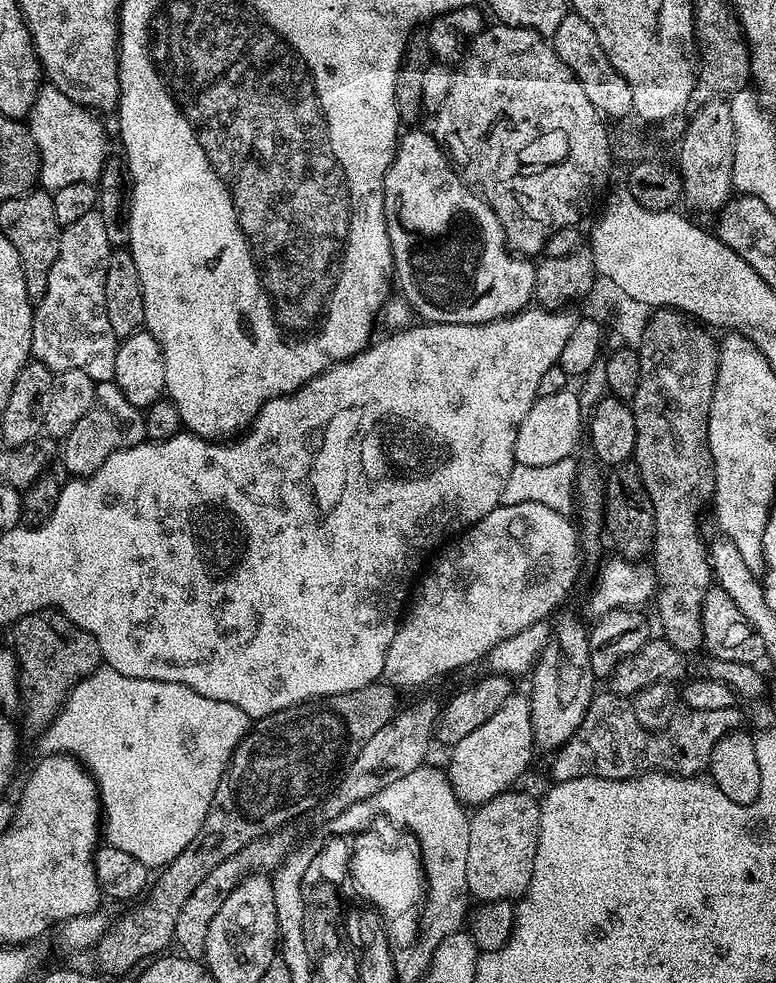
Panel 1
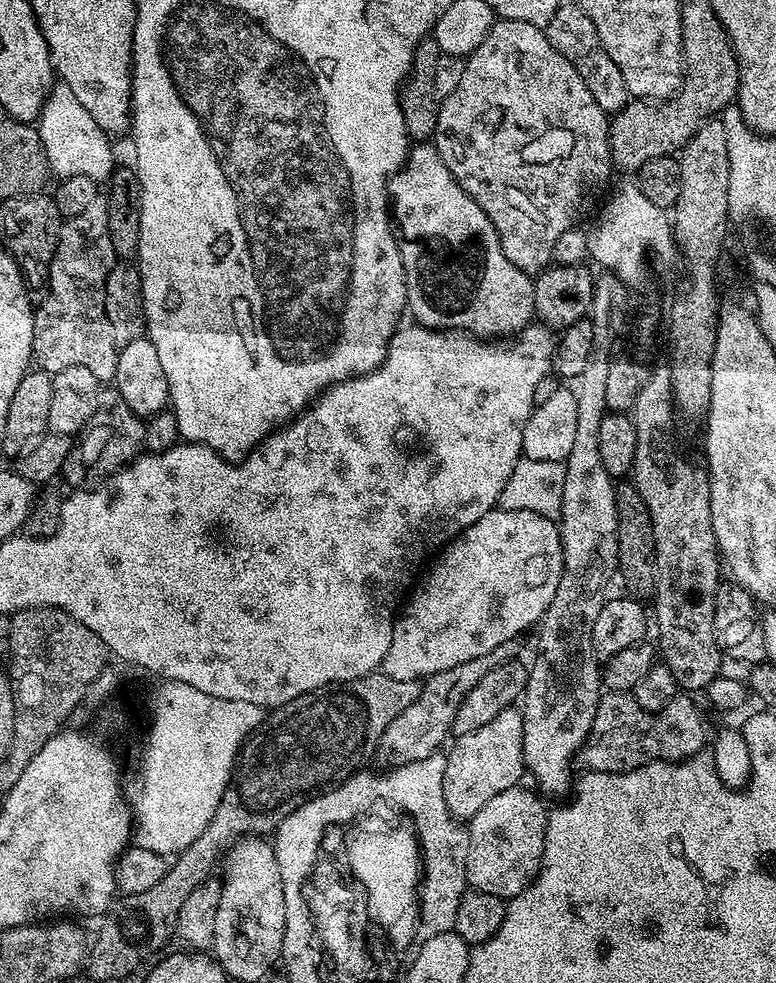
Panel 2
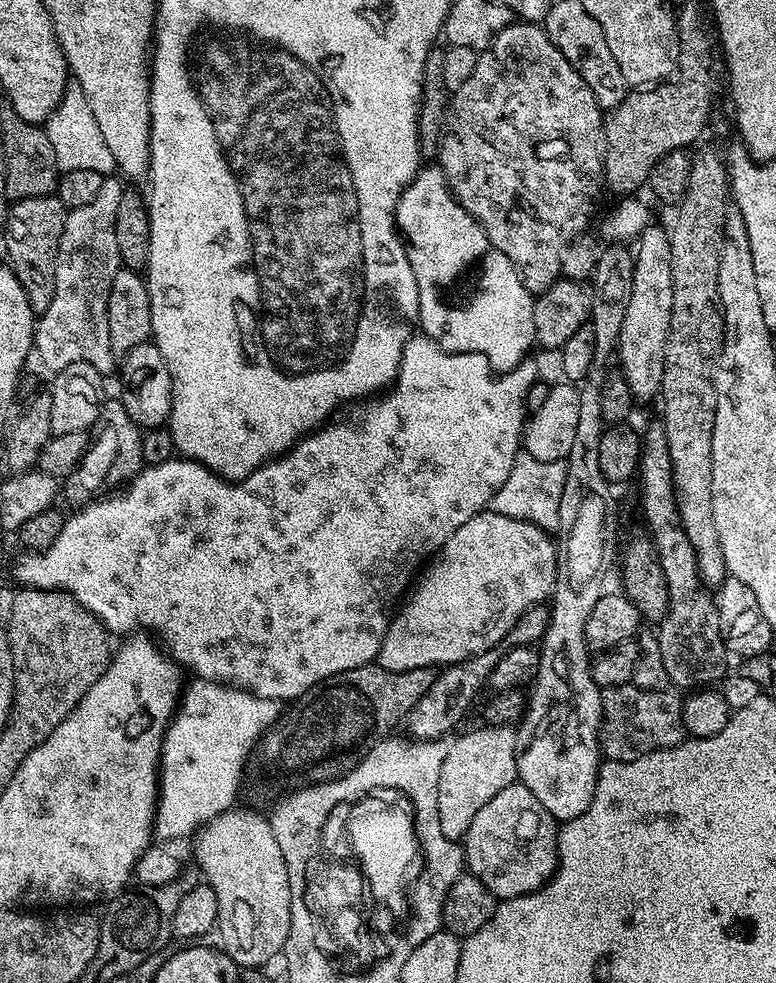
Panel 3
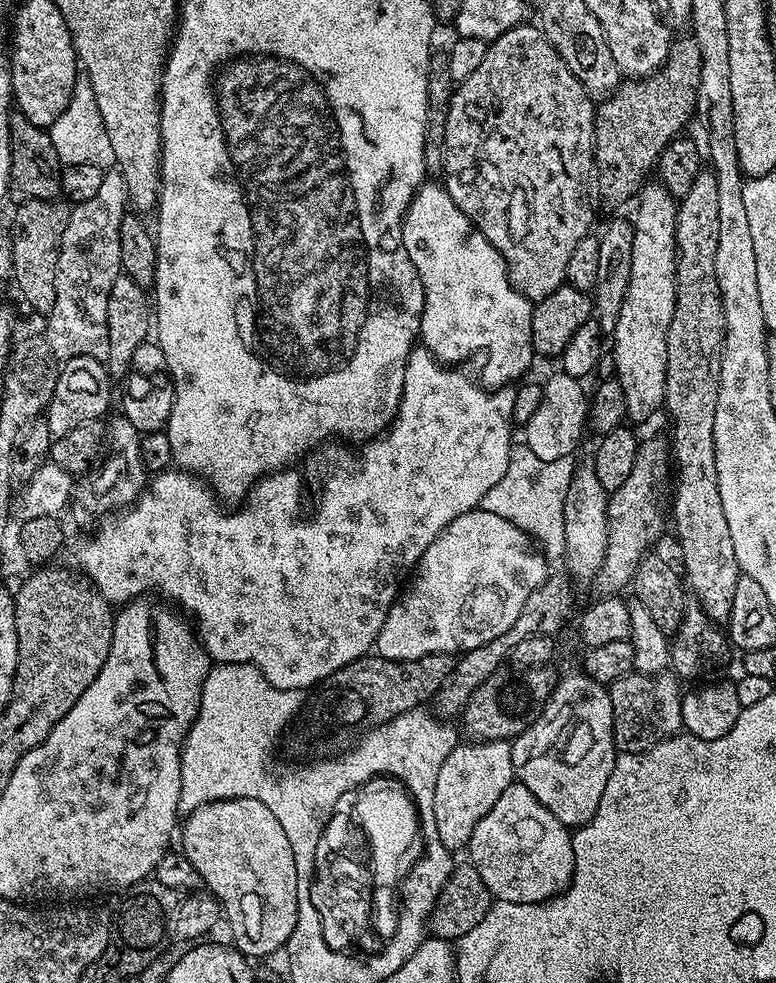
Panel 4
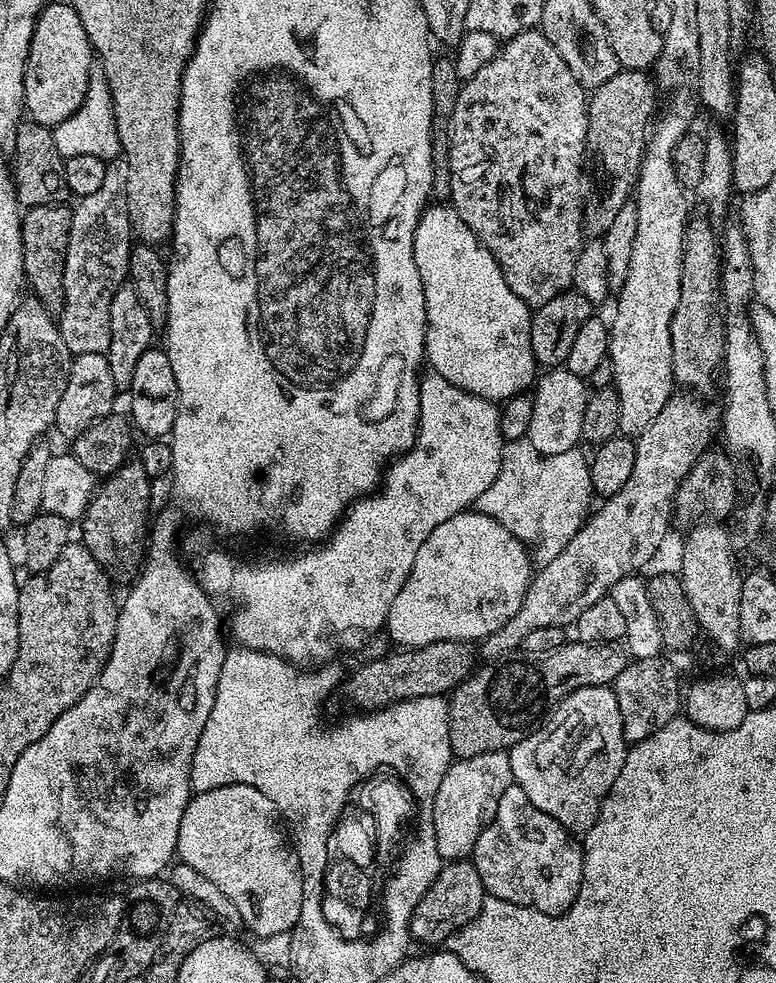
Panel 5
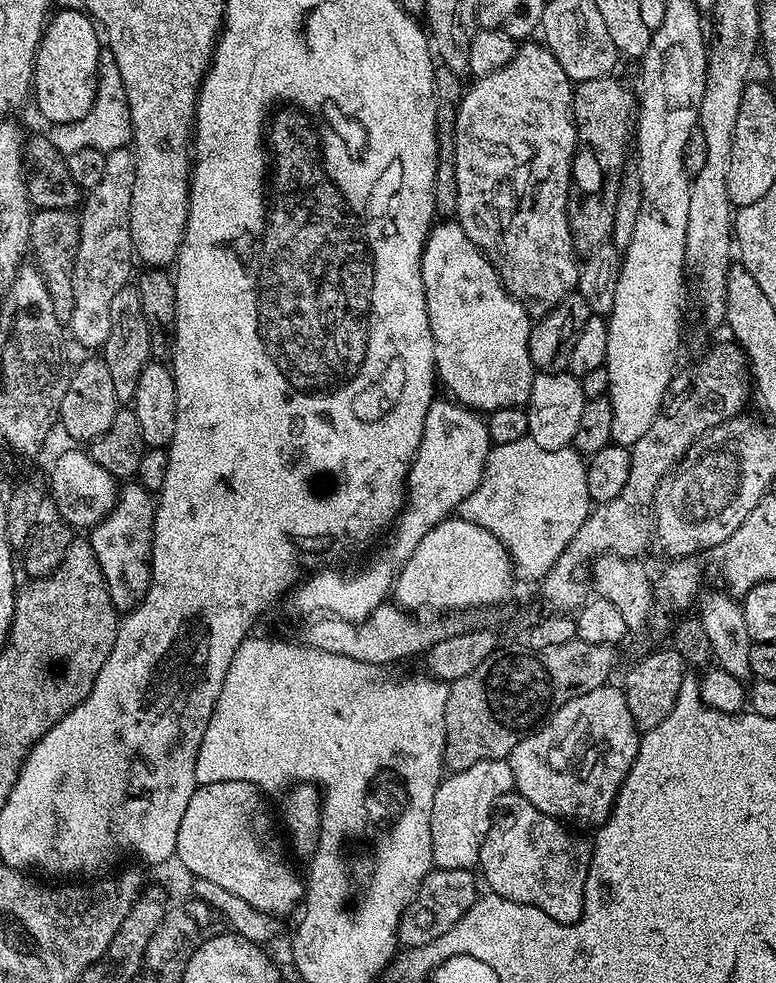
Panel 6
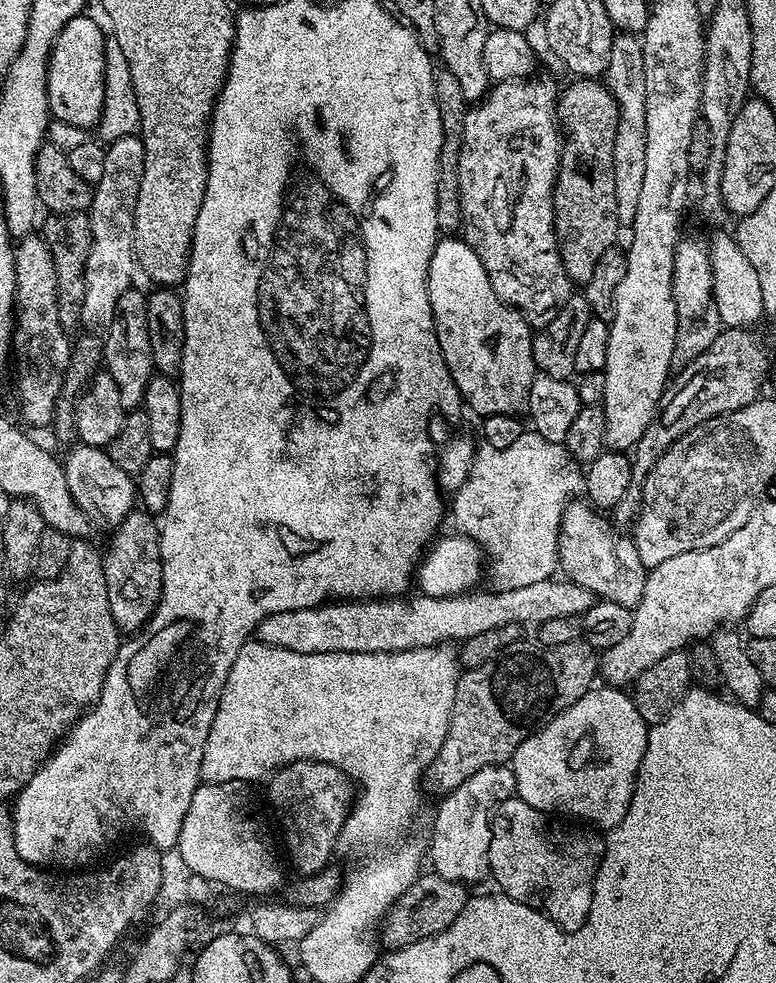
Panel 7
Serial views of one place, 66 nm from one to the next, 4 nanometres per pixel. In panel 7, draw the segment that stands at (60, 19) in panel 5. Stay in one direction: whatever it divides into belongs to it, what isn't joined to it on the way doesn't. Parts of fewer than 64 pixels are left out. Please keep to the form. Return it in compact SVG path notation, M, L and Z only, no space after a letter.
M88 14L70 18L70 22L66 22L66 26L62 26L48 59L48 110L52 120L61 120L81 130L95 129L99 125L104 105L105 35L105 29L100 29L99 22L91 20Z

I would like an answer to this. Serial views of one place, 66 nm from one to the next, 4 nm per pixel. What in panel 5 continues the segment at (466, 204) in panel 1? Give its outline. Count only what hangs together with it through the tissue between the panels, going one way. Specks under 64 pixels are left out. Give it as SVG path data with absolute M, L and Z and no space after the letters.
M436 202L425 208L420 216L420 224L414 230L412 249L414 250L414 266L418 266L418 274L422 278L422 290L424 291L424 301L426 302L428 329L424 335L424 355L427 367L432 367L429 369L435 375L446 378L446 382L450 382L454 386L458 386L483 400L503 402L509 400L511 396L518 395L519 392L528 392L533 387L538 376L538 365L530 346L532 312L528 305L522 302L522 298L518 298L518 294L514 294L514 290L510 290L510 286L506 286L506 278L502 274L498 262L490 254L490 250L486 250L486 246L481 244L477 236L470 230L470 226L466 226L466 222L462 222L462 218L456 213L456 209L444 202Z

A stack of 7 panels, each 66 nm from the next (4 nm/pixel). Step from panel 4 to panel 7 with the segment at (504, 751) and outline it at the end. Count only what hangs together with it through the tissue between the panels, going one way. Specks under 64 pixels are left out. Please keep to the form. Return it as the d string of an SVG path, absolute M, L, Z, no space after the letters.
M502 764L486 766L478 770L478 774L470 774L462 786L447 793L436 808L436 817L432 820L432 845L426 848L427 855L428 852L432 855L431 871L465 886L472 886L475 880L487 877L492 809L515 795L514 774L511 767Z

